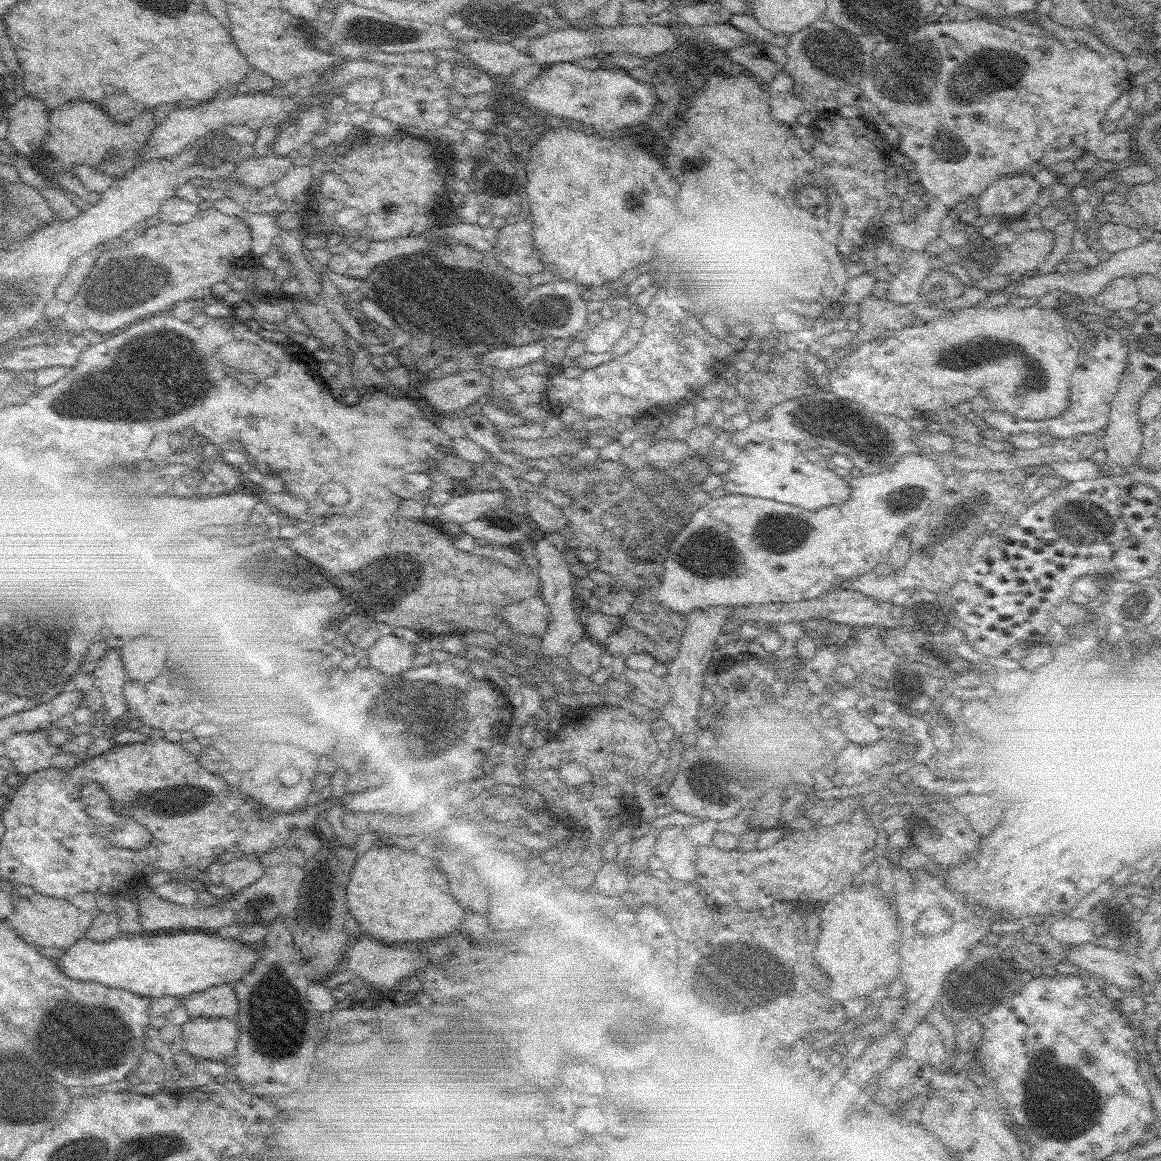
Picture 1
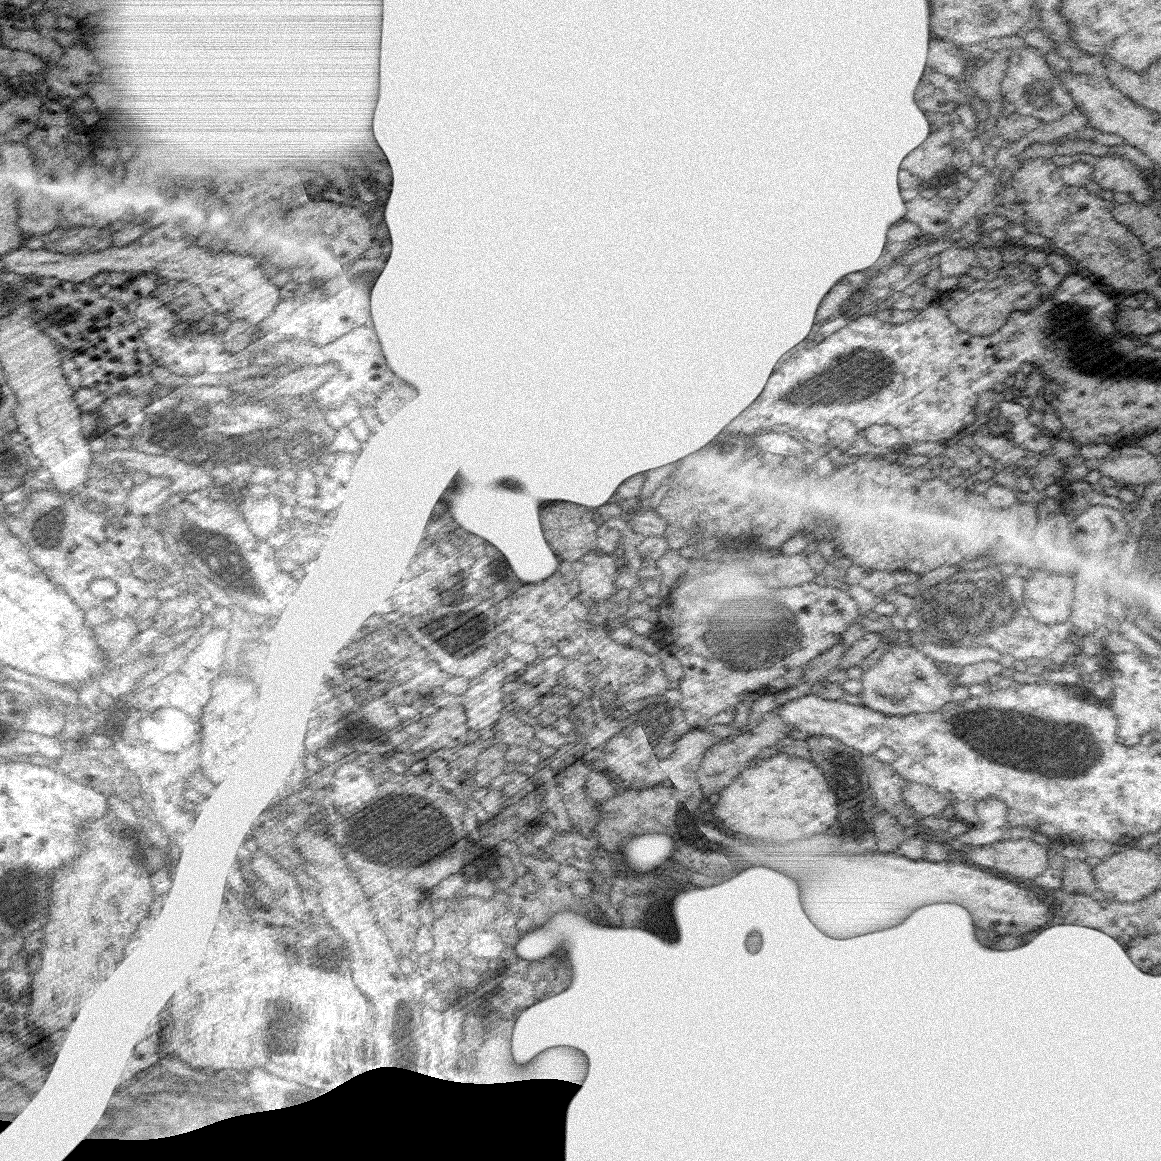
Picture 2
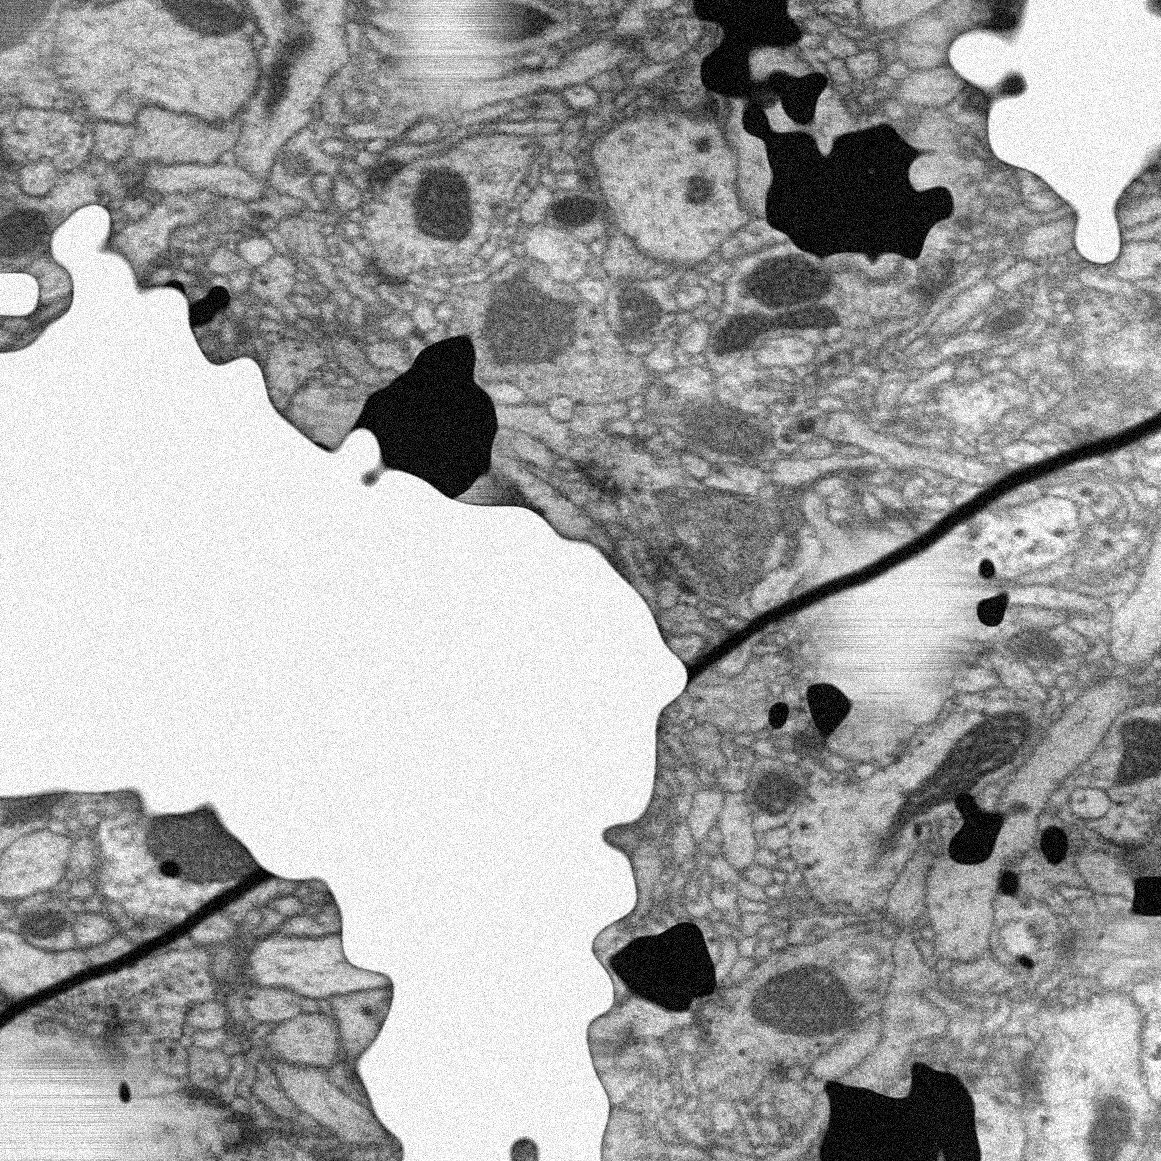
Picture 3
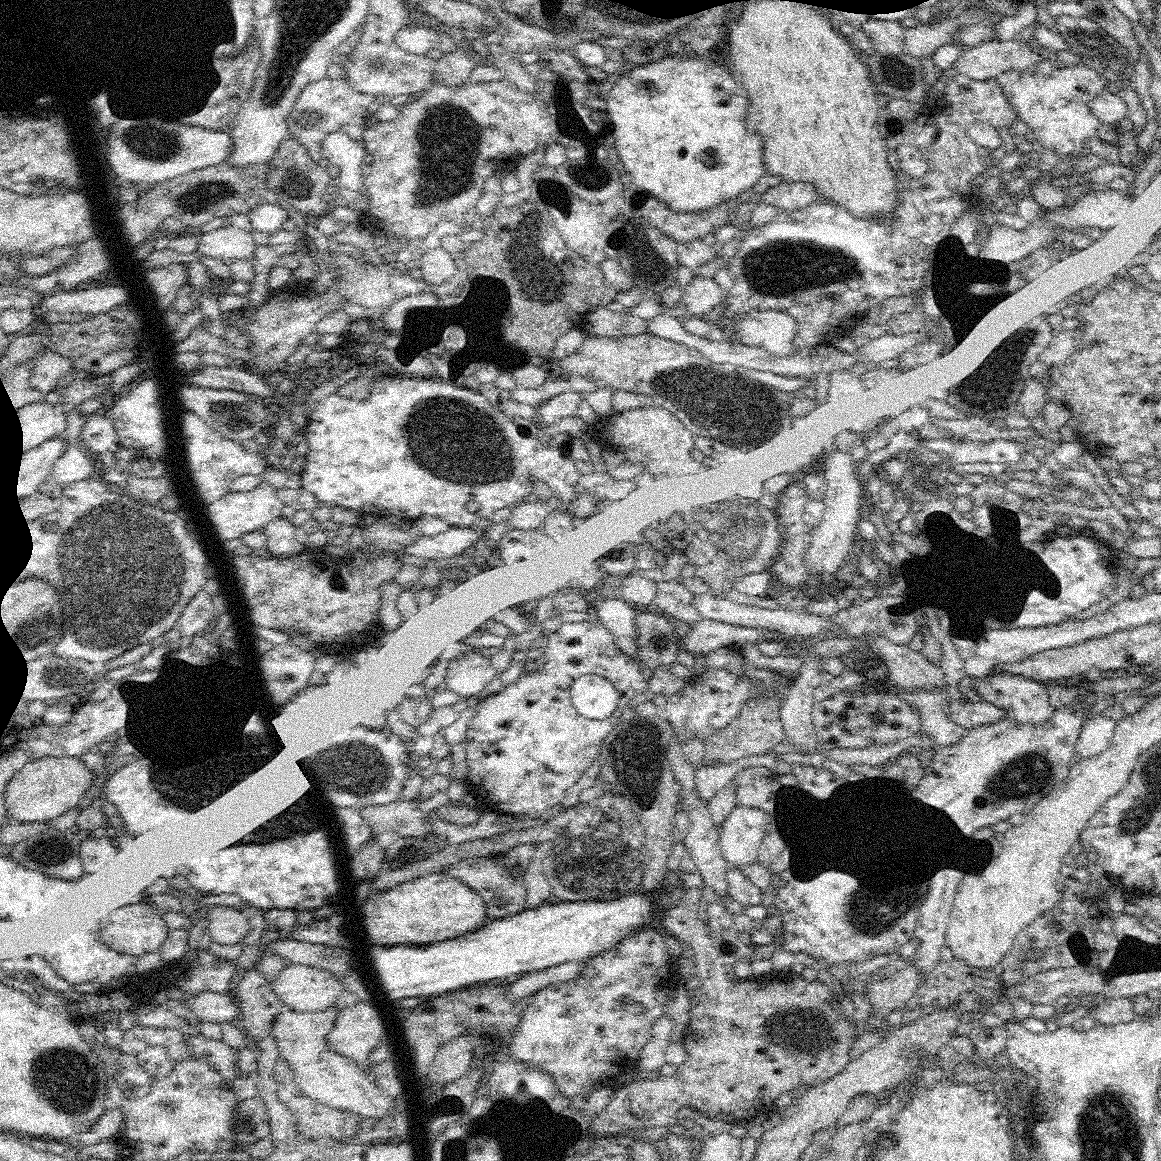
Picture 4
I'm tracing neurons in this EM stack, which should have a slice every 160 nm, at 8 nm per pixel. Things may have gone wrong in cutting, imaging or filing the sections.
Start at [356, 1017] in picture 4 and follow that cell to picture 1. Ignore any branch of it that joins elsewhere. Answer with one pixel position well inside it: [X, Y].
[208, 1039]

